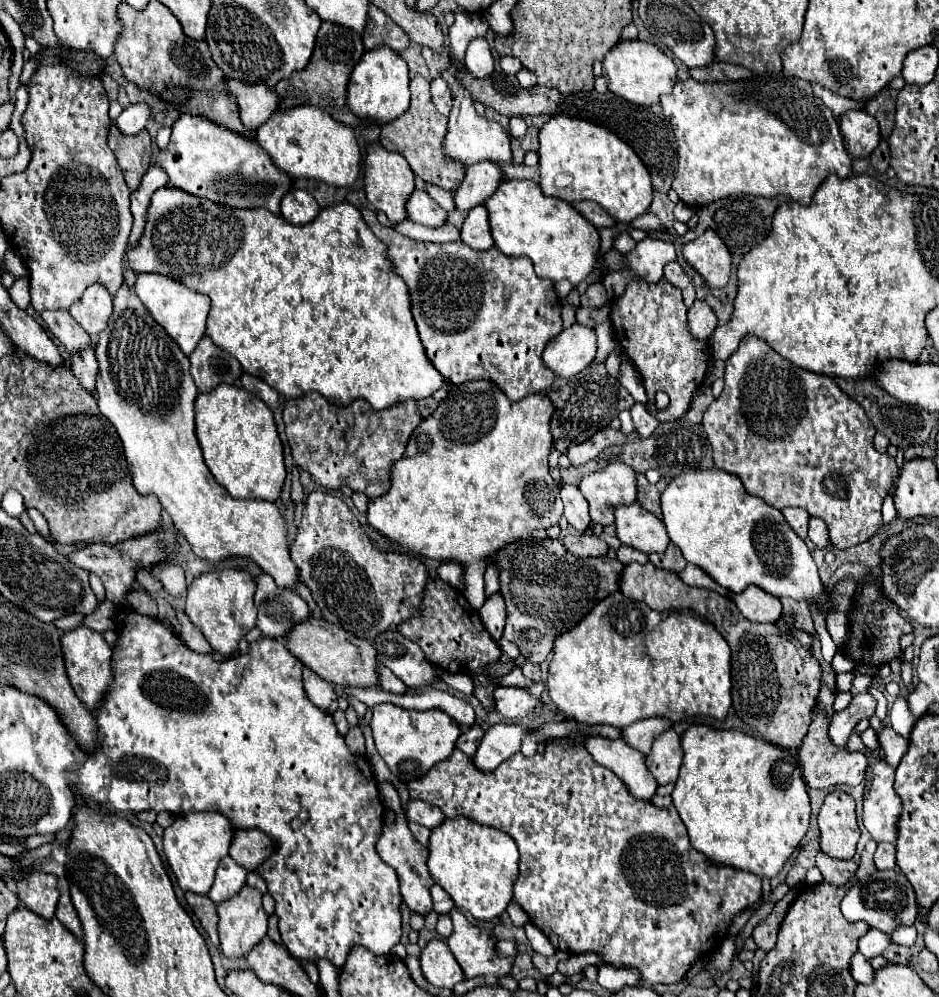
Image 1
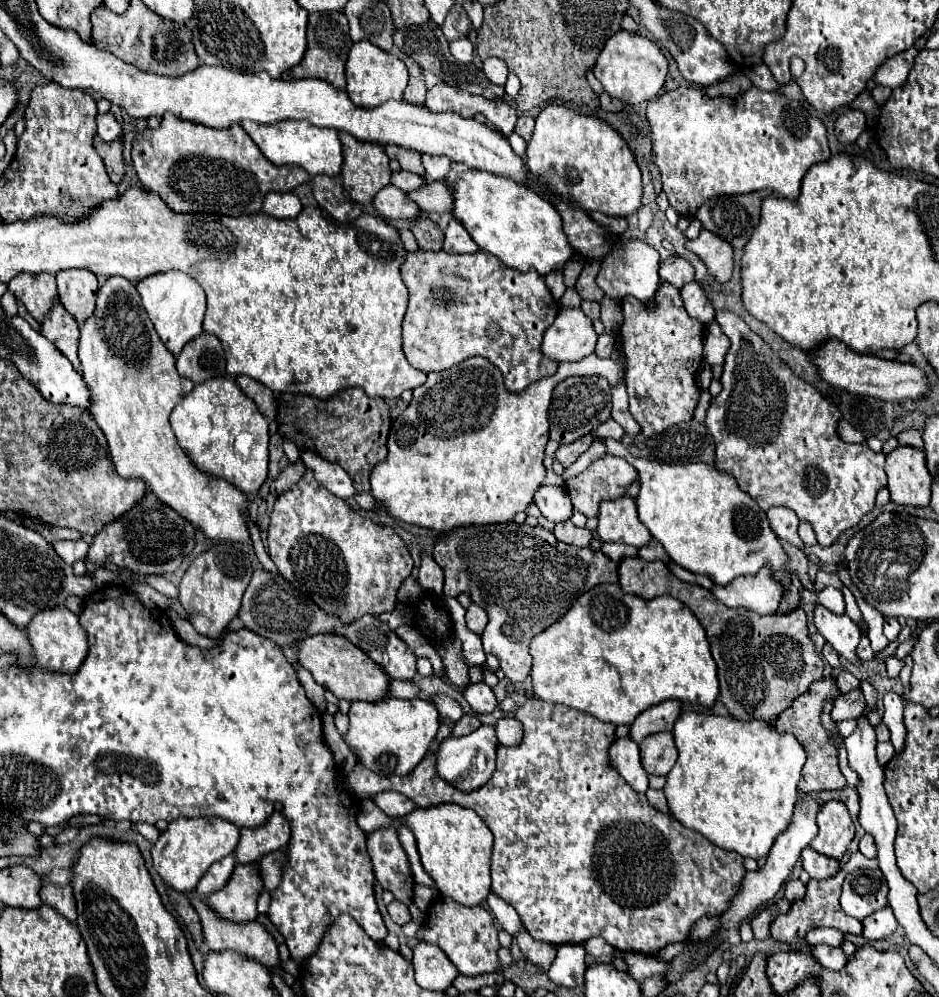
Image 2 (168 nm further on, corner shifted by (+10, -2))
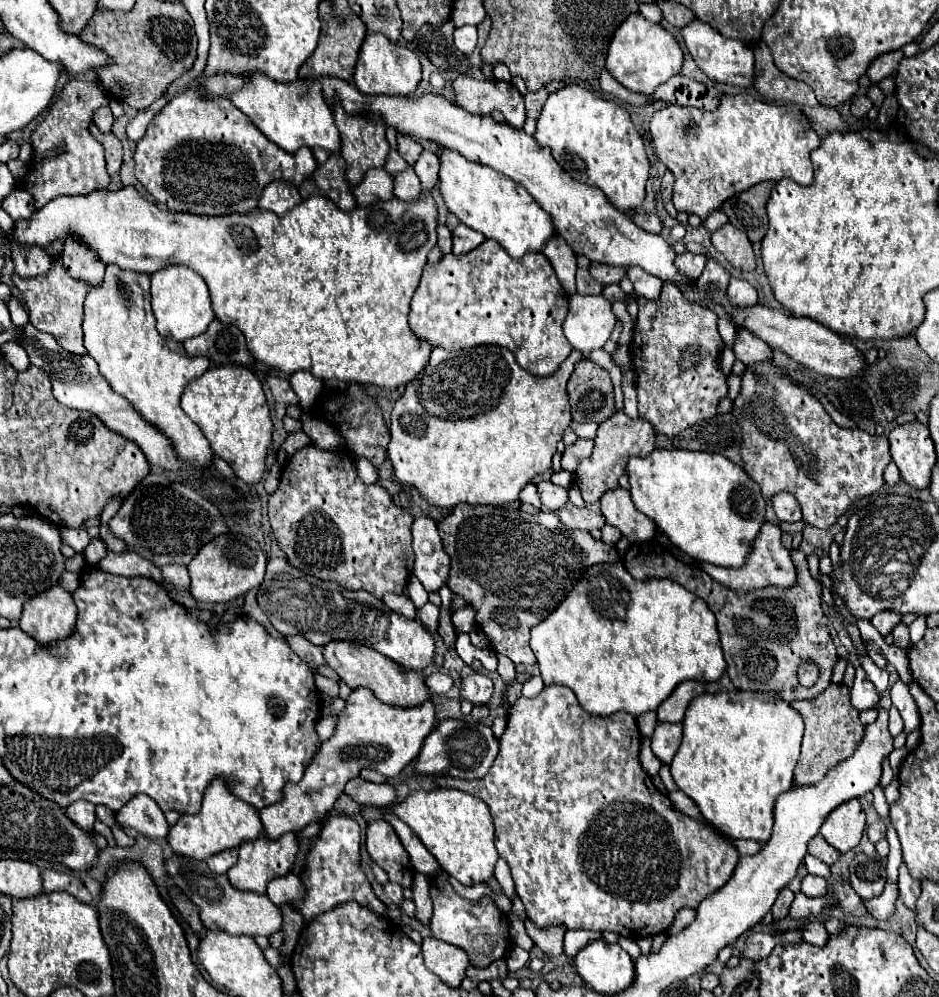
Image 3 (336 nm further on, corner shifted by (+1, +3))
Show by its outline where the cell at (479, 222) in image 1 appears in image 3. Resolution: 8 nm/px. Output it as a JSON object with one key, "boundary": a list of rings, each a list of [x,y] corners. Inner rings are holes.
{"boundary":[[[460,223],[452,231],[452,239],[454,239],[452,253],[454,255],[460,255],[460,253],[468,253],[474,247],[478,247],[480,243],[484,243],[486,237],[482,233],[478,233],[478,231],[474,231],[474,229],[470,229],[470,227],[466,227],[466,225]]]}

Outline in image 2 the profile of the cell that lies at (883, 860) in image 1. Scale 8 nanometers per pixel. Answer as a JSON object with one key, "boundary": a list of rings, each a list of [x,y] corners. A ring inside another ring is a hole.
{"boundary":[[[865,834],[865,836],[861,838],[859,850],[861,850],[861,854],[865,854],[867,858],[875,858],[875,856],[877,856],[877,852],[875,852],[875,840],[873,840],[871,834]]]}

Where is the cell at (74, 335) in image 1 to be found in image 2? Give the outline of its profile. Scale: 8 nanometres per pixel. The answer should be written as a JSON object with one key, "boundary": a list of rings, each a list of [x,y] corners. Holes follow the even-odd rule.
{"boundary":[[[17,274],[11,278],[9,292],[13,292],[29,310],[35,320],[45,318],[51,302],[57,298],[57,288],[53,282],[53,274]]]}

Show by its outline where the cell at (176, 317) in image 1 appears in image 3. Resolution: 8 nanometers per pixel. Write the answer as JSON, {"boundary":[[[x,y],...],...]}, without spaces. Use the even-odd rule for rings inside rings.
{"boundary":[[[172,265],[152,275],[152,309],[158,323],[158,333],[178,343],[202,335],[214,319],[206,281],[186,265]]]}

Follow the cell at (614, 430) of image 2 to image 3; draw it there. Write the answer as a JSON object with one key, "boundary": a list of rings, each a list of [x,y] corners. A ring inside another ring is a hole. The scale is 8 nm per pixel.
{"boundary":[[[622,411],[614,413],[610,419],[606,419],[598,427],[598,435],[594,439],[594,455],[590,459],[584,459],[578,469],[574,481],[578,483],[578,489],[586,503],[600,501],[600,497],[606,491],[612,491],[618,487],[618,479],[624,475],[624,469],[628,465],[628,457],[646,457],[654,449],[654,427],[644,419],[628,419]]]}

